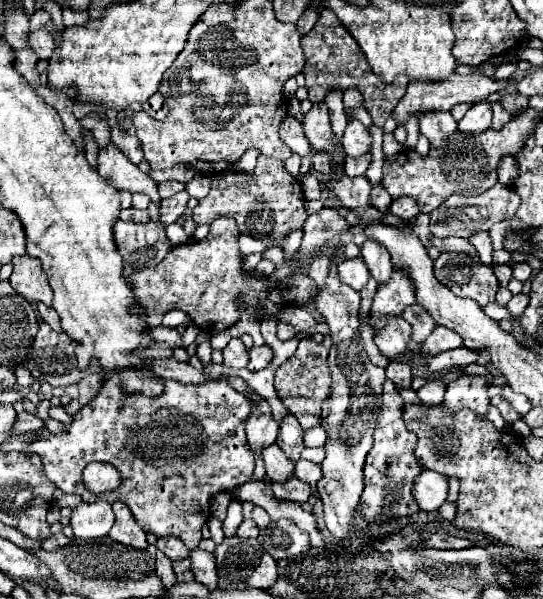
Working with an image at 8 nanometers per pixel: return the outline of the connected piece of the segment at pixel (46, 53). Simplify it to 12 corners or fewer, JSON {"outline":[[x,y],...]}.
{"outline":[[47,28],[29,36],[29,46],[41,60],[49,60],[55,40]]}

